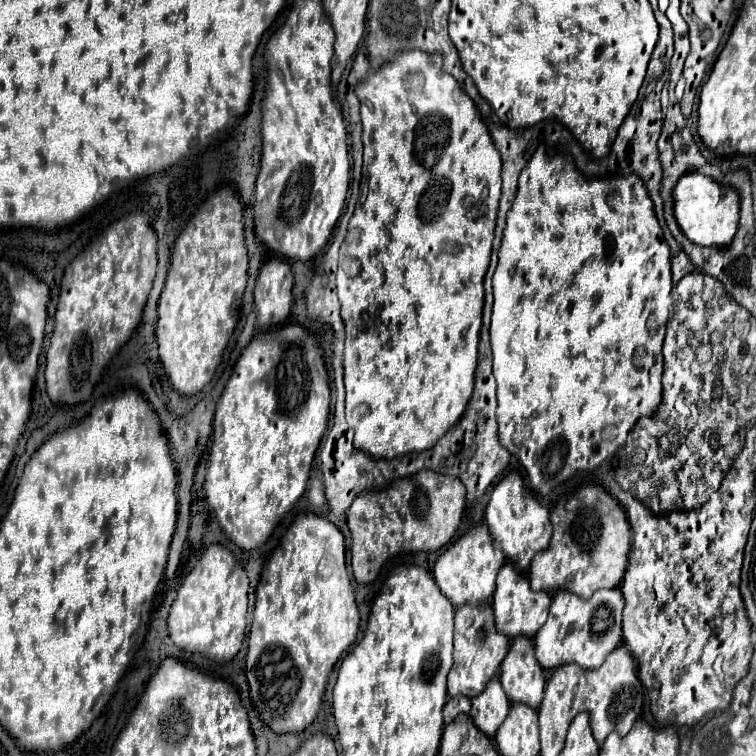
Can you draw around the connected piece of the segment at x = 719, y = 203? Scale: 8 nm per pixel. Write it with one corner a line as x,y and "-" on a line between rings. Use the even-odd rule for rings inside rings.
685,173
673,189
675,219
689,241
703,247
729,245
739,223
739,193
731,187
715,183
711,177
701,173

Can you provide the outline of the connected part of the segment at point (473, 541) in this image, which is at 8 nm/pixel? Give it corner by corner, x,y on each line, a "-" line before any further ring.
477,525
469,529
463,537
459,537
445,553
439,555
435,561
435,581
441,589
441,593
455,605
485,605
491,601
491,595
495,591
495,577
499,569
505,565
503,553
491,545
491,537
487,537
487,527

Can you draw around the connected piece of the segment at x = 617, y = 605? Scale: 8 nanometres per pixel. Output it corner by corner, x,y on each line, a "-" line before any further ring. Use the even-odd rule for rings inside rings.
601,589
591,599
581,599
571,591
557,591
551,601
549,619
535,635
535,659
543,669
557,669
567,663
575,663
581,669
597,669
607,655
621,647
621,613
623,613
621,589

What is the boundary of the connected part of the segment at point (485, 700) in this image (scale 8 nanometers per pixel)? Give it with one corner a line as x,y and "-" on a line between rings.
491,679
487,689
479,697
471,699
471,703
471,719
475,727
487,737
493,737
511,709
511,703
507,701
503,687
499,685
499,679

